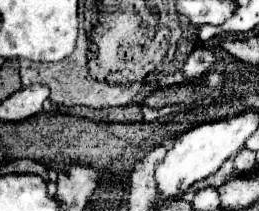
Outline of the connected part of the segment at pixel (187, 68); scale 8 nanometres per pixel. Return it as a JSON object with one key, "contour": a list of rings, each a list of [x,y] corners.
{"contour":[[[196,48],[194,52],[188,54],[188,58],[184,60],[184,80],[186,82],[194,82],[194,80],[200,80],[204,72],[208,72],[216,62],[216,56],[212,56],[210,50],[206,48]]]}

